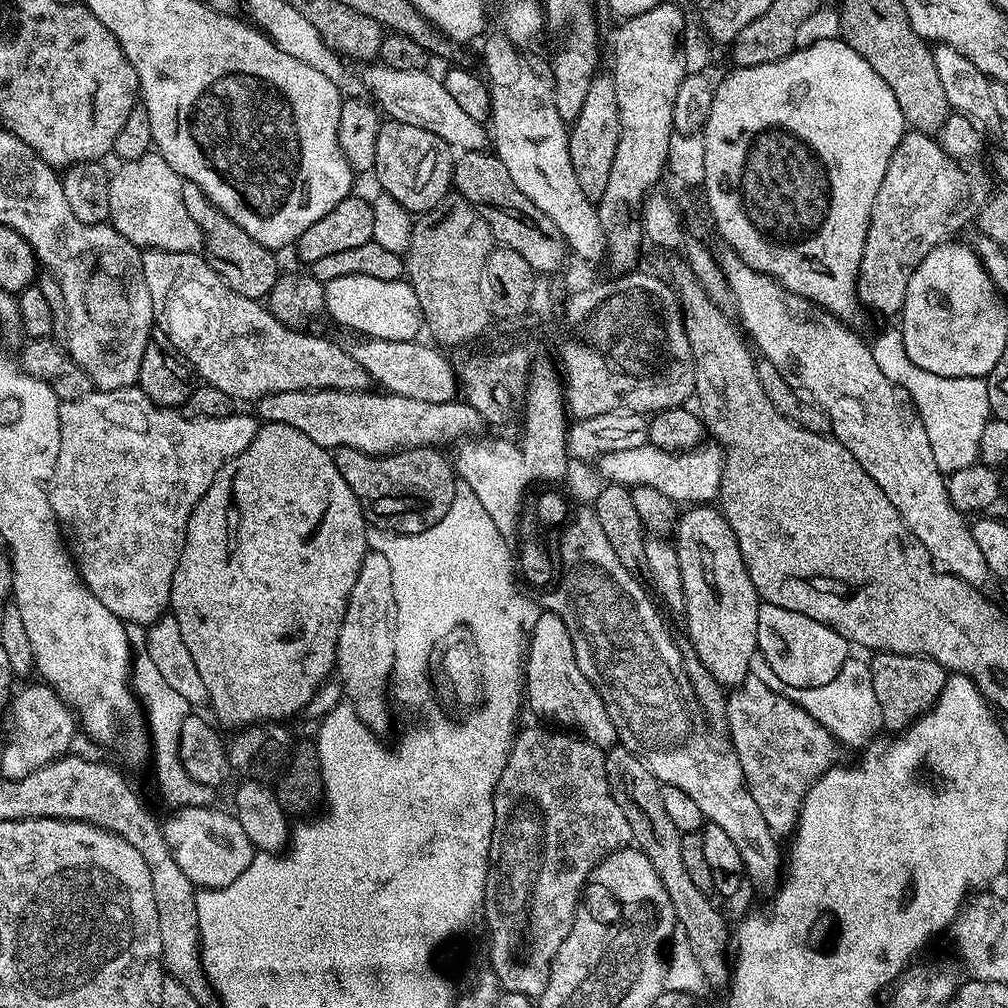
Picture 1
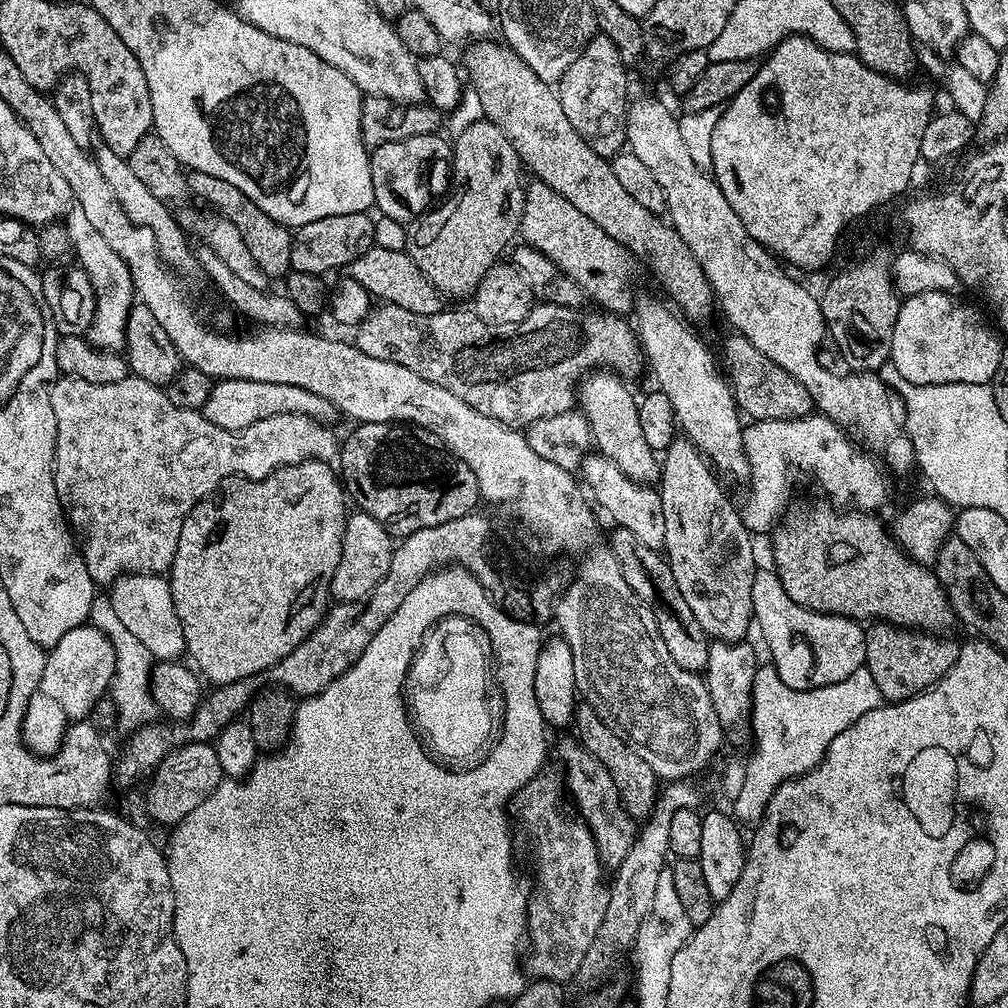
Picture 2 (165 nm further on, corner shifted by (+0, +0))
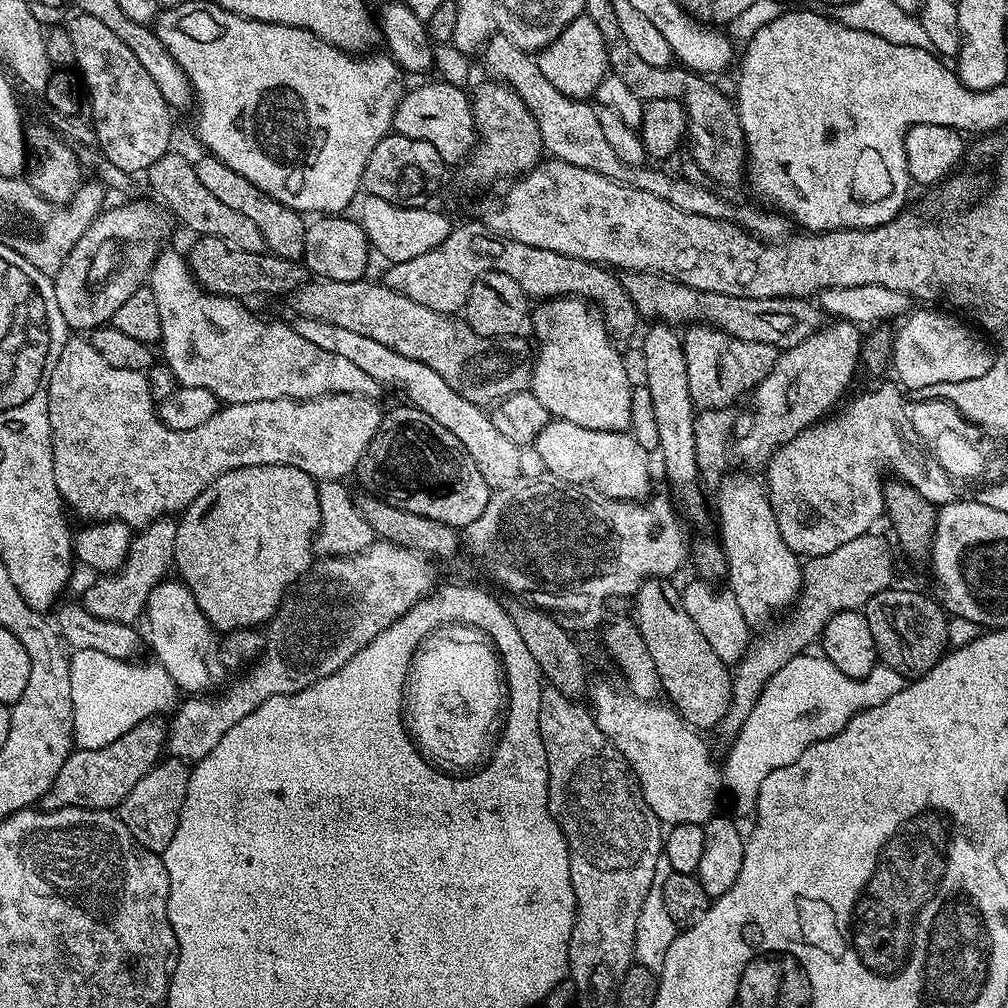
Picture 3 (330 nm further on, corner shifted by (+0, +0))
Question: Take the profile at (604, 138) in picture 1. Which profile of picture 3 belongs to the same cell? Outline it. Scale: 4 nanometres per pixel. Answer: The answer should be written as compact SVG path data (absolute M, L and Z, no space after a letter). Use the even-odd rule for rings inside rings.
M586 14L574 18L574 22L570 22L570 26L566 26L566 30L562 30L562 34L558 34L554 42L550 42L550 46L541 48L536 61L538 70L546 74L546 79L555 89L576 100L587 101L595 97L598 86L610 72L606 42L598 26L594 26L594 22Z

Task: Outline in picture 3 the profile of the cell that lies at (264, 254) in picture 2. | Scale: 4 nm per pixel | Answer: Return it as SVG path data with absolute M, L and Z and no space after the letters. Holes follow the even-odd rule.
M203 155L195 157L192 166L194 174L198 174L198 182L202 182L202 187L210 194L214 194L214 198L221 200L225 206L231 206L233 210L239 210L243 216L250 218L254 226L258 226L258 230L262 232L265 249L271 255L299 261L304 255L305 217L290 206L282 206L282 202L270 198L270 194L258 190L254 182L242 178L242 174L238 174L236 170L230 170L230 166L226 166L216 156Z

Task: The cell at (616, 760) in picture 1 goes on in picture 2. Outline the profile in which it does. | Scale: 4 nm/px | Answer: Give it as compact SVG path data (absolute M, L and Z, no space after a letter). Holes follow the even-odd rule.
M586 702L577 703L575 728L575 739L580 741L580 745L586 751L594 754L594 758L598 758L598 762L602 762L606 770L610 770L610 778L614 778L618 786L618 794L629 814L637 818L647 818L656 804L658 795L658 777L650 762L638 758L638 754L634 754L631 746L617 732L610 730L610 726L606 726L606 722L602 722L599 714Z

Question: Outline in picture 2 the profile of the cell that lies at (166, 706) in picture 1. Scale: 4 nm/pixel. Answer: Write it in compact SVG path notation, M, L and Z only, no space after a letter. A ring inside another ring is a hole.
M98 592L91 600L88 620L96 629L102 630L110 638L111 645L115 648L115 673L112 675L108 694L113 705L116 723L118 722L125 732L131 732L139 726L155 721L160 709L150 689L150 673L154 665L154 657L119 620L108 593Z

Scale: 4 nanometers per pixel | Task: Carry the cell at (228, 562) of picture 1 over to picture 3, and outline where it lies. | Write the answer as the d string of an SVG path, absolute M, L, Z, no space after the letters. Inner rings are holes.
M273 464L270 466L242 466L222 474L214 482L210 482L210 486L206 490L202 490L202 494L198 494L198 498L194 498L192 505L184 509L176 525L174 568L175 571L180 571L178 573L179 579L190 590L190 594L194 594L194 602L198 602L202 614L206 614L206 618L217 633L233 632L239 628L259 629L261 626L267 625L268 621L275 616L278 606L284 601L284 597L288 595L290 586L295 584L312 567L314 563L314 537L316 529L320 527L316 486L317 481L313 480L310 474L298 470L298 466L274 466Z

